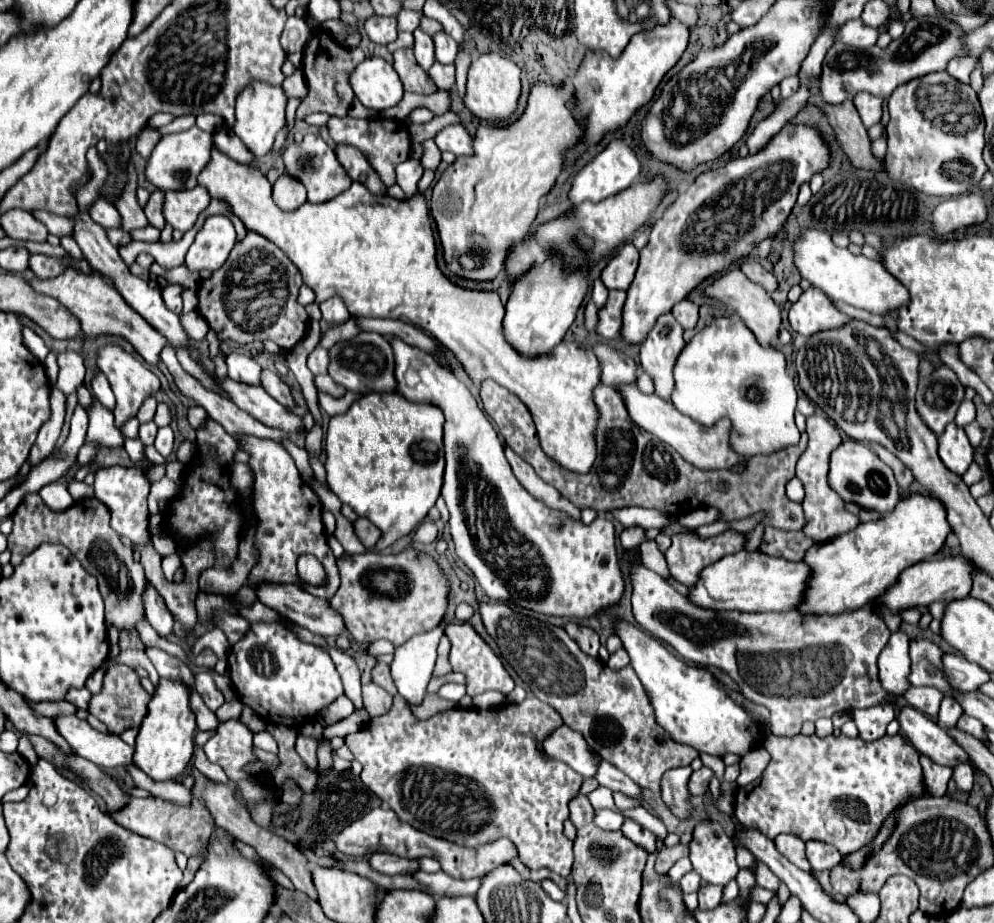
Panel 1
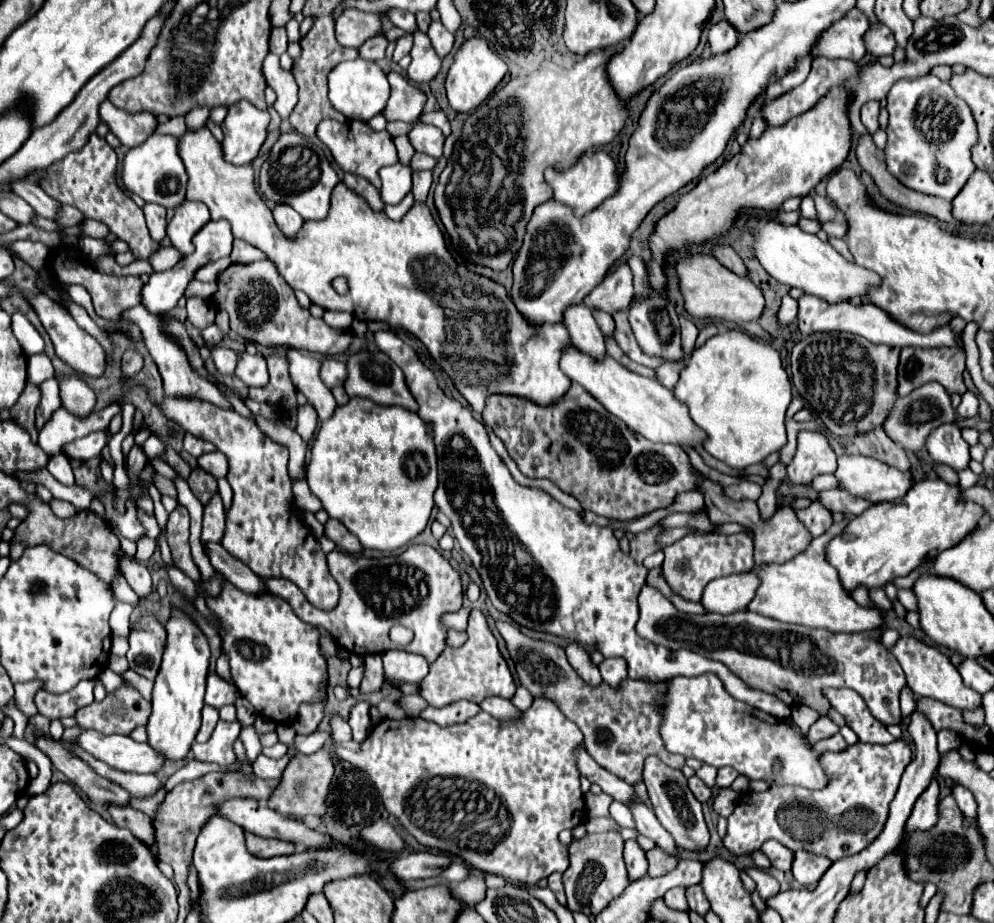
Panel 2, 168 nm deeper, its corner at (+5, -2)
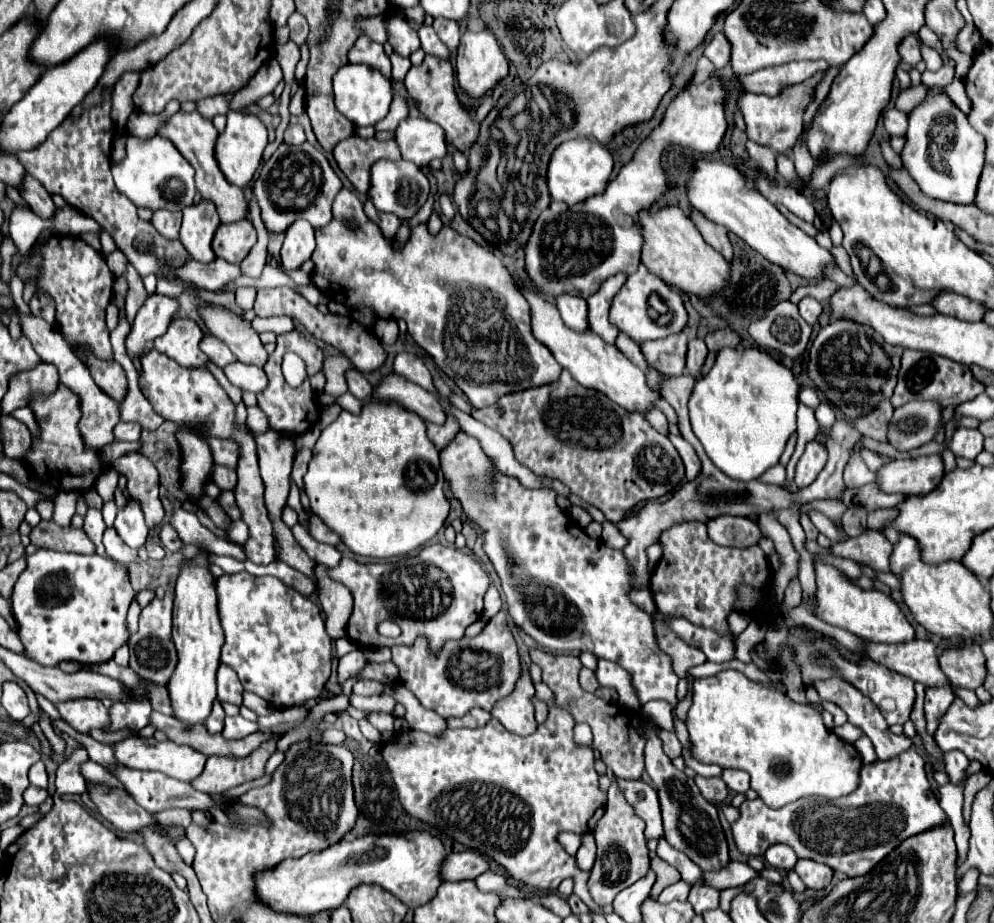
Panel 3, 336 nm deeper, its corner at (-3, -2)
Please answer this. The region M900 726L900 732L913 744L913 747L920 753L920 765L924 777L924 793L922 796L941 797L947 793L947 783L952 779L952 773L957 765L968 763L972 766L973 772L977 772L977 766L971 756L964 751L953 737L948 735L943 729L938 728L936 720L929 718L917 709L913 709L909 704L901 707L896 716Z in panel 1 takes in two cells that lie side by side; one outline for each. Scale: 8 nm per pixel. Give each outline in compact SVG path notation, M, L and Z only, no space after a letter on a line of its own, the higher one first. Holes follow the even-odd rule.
M907 704L906 707L901 707L896 720L900 732L913 744L917 752L929 757L933 763L950 768L968 763L973 772L977 772L977 766L971 756L948 735L948 732L938 728L935 719L917 712L917 709Z
M920 754L920 765L924 777L922 796L941 797L947 793L947 783L952 779L954 768L937 765L926 755Z

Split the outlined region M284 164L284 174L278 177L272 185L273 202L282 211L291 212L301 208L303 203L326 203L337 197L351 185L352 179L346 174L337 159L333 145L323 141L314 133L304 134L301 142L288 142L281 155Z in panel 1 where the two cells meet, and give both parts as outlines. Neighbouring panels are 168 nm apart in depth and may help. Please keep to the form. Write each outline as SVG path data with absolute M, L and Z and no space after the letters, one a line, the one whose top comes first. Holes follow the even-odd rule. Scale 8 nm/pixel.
M314 133L304 134L301 142L288 142L281 155L284 164L284 174L297 178L307 191L307 202L311 204L326 203L337 197L351 185L352 179L346 174L337 159L333 145L323 141Z
M282 174L272 185L272 198L279 209L291 212L307 202L307 191L297 178Z

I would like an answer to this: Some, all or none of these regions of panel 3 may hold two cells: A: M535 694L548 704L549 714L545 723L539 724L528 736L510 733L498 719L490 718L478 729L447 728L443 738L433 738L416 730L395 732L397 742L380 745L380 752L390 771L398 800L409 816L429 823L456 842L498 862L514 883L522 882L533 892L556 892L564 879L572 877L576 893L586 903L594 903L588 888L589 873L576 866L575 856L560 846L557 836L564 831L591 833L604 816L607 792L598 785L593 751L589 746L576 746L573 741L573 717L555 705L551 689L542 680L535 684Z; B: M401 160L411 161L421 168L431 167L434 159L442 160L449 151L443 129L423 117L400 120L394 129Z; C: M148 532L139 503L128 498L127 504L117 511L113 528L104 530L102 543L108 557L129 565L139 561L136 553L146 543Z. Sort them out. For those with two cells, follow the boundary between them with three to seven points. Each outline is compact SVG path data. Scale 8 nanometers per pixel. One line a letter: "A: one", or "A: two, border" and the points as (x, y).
A: one
B: one
C: two, border (114, 528), (118, 537), (135, 553)

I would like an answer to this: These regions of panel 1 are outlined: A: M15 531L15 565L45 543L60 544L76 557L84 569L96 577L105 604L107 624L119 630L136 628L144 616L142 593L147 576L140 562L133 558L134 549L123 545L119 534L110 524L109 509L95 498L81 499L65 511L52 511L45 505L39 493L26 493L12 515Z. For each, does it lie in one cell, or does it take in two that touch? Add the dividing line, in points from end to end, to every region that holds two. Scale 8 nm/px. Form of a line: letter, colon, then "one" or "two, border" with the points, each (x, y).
A: one

